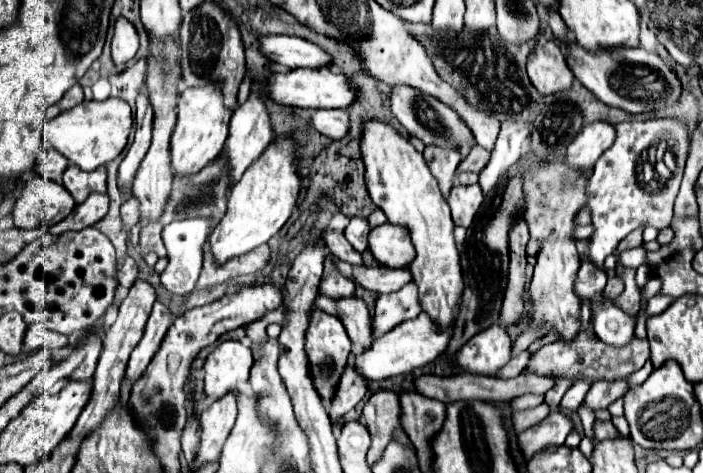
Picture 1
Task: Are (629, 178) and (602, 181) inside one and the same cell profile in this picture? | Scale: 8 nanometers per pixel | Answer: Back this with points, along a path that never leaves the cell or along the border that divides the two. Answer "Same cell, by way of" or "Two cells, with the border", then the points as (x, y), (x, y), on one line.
Same cell, by way of (615, 183)

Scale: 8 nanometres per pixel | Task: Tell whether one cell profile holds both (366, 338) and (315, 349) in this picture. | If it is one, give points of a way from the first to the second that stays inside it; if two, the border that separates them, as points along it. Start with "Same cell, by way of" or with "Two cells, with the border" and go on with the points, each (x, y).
Two cells, with the border (311, 311), (321, 310), (339, 318), (342, 324), (344, 324), (344, 328), (346, 328), (349, 339), (353, 343)

